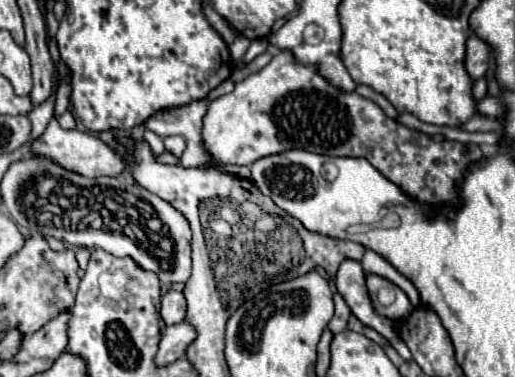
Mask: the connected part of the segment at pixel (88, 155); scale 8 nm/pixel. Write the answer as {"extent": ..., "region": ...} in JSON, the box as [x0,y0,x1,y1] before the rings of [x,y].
{"extent":[30,117,124,179],"region":[[[56,117],[50,119],[46,131],[38,139],[32,139],[30,141],[30,153],[32,155],[40,155],[40,157],[48,157],[50,161],[54,161],[56,165],[60,165],[62,169],[72,171],[72,173],[78,173],[82,177],[92,177],[92,179],[94,177],[102,177],[102,175],[116,177],[124,169],[124,161],[122,161],[122,157],[114,149],[110,149],[98,137],[92,137],[92,135],[82,133],[78,129],[74,129],[74,131],[62,129],[58,125]]]}

